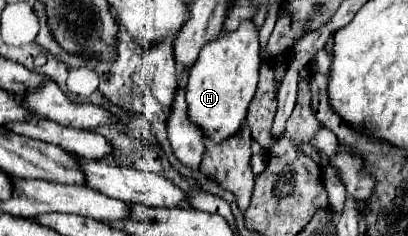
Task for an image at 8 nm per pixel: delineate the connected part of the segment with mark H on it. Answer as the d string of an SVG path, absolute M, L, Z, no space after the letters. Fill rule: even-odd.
M244 21L238 31L208 43L200 51L198 61L190 69L188 85L184 91L190 115L188 119L202 131L204 137L210 137L214 143L222 143L224 139L236 135L248 115L248 103L256 93L258 65L260 41L252 21Z

